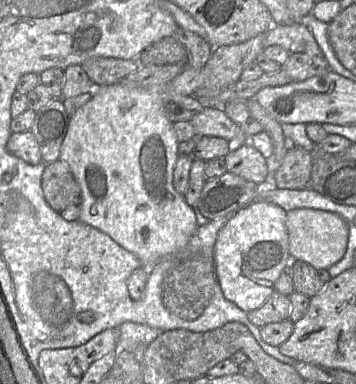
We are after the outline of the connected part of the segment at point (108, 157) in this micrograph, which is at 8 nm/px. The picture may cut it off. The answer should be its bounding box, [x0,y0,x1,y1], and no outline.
[59,66,204,271]

